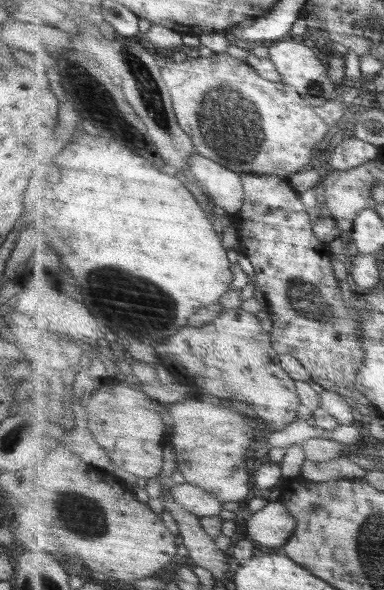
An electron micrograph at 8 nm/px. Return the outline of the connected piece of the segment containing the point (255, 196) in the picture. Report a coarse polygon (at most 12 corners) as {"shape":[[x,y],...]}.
{"shape":[[243,175],[240,250],[274,348],[325,390],[365,360],[333,249],[289,177]]}

